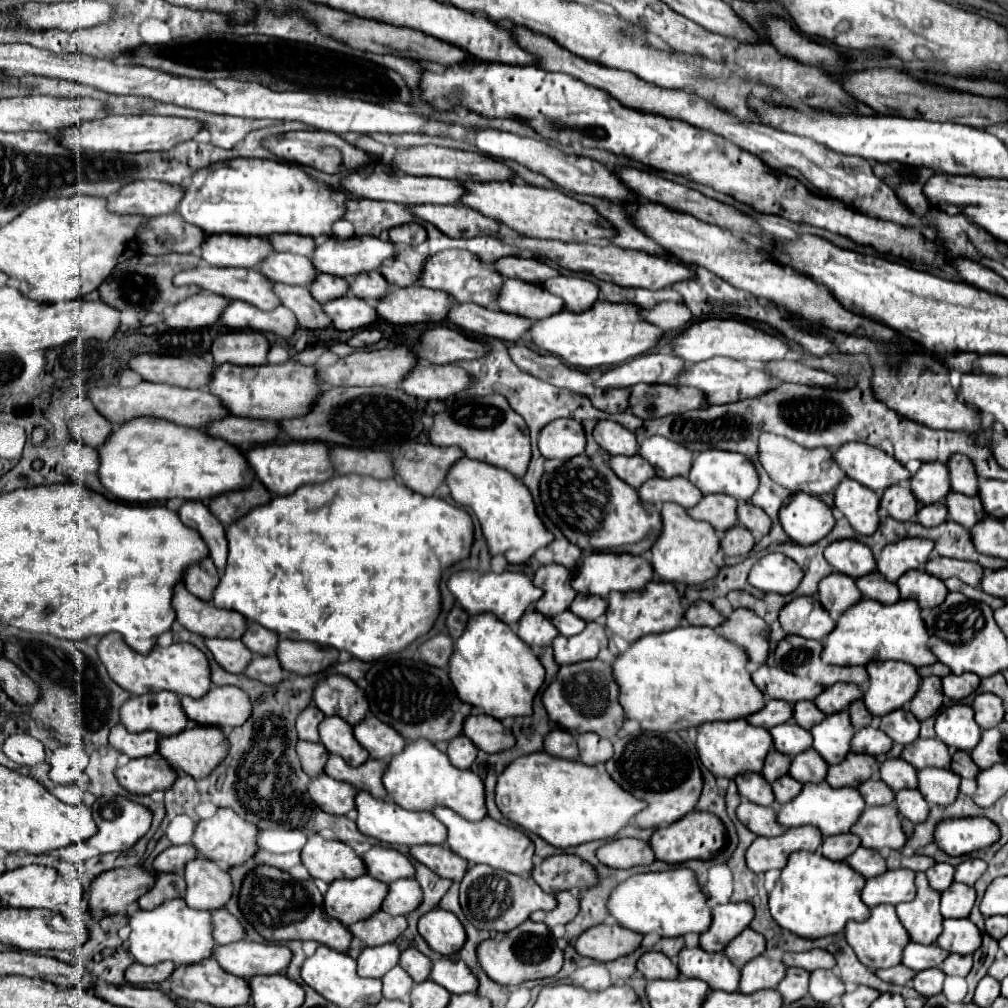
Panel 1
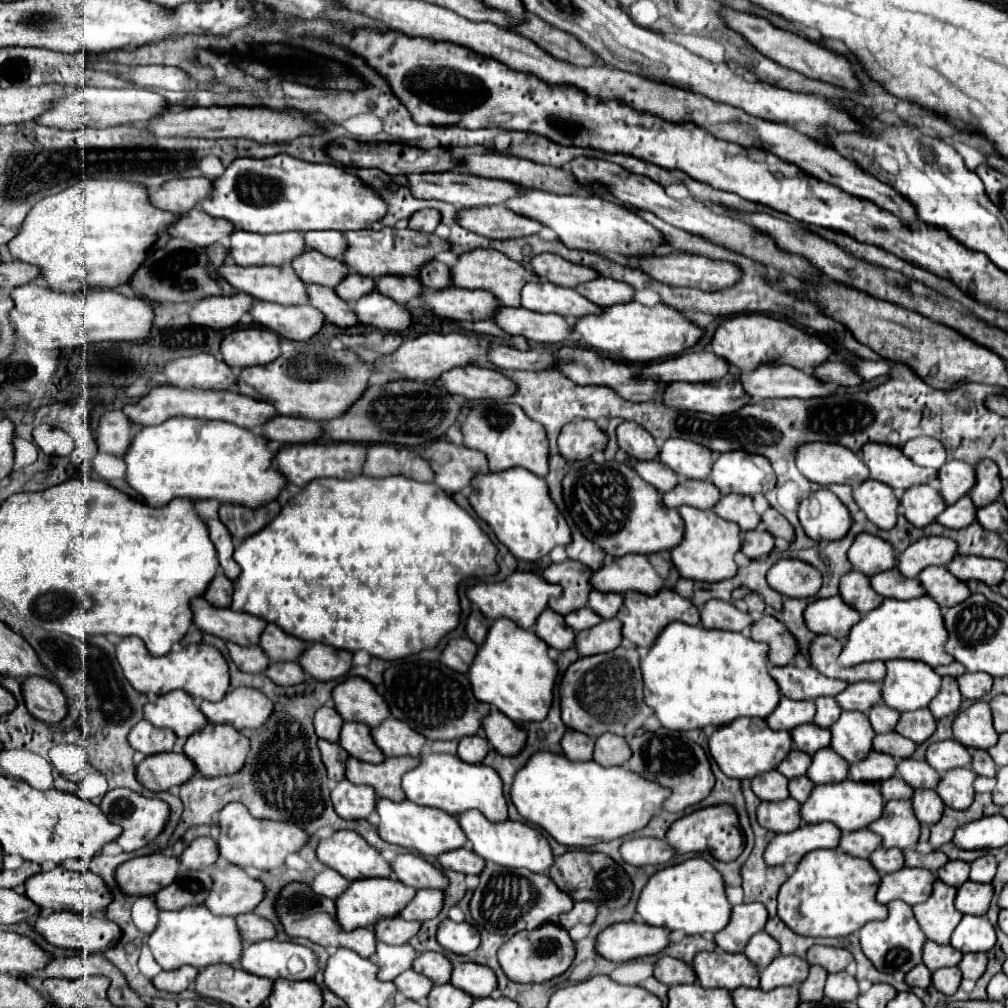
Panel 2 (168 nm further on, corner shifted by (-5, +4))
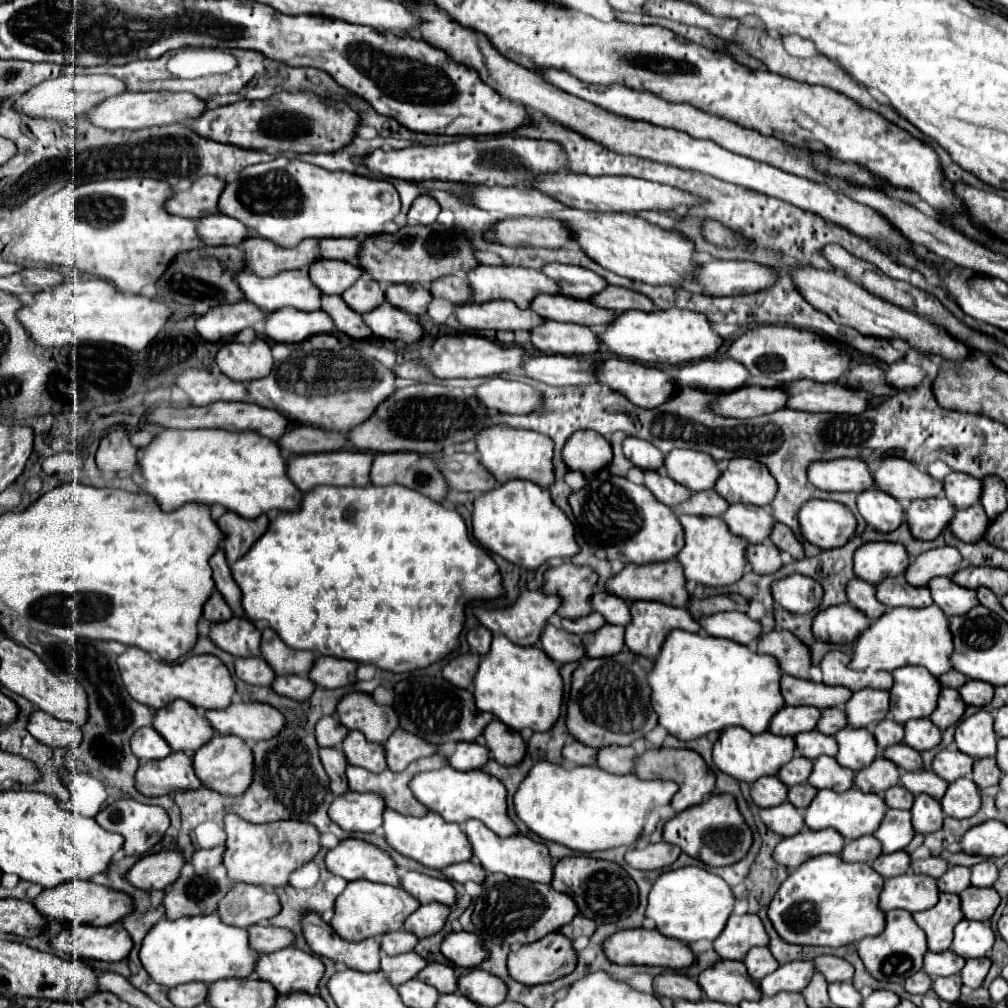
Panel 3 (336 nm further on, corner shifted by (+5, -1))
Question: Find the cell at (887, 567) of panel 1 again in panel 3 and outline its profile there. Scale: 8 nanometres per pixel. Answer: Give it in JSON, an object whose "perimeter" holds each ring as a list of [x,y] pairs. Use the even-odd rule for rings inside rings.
{"perimeter":[[[937,547],[921,553],[905,571],[905,579],[915,587],[927,587],[933,577],[953,577],[963,565],[963,557],[955,547]]]}

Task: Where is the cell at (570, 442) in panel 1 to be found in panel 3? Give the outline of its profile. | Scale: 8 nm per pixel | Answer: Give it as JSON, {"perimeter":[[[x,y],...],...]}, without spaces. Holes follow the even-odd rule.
{"perimeter":[[[577,431],[569,437],[569,441],[565,443],[563,447],[563,461],[567,463],[569,469],[573,471],[581,471],[583,475],[595,475],[597,471],[601,471],[603,467],[609,467],[611,461],[613,461],[613,449],[611,449],[611,443],[601,437],[599,433],[595,431]]]}

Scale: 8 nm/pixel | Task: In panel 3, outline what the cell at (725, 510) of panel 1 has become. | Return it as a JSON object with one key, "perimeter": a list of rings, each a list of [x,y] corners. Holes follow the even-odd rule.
{"perimeter":[[[737,503],[737,505],[731,505],[721,517],[725,519],[725,523],[735,535],[747,539],[753,545],[767,541],[775,527],[773,515],[769,515],[765,509],[757,505]]]}

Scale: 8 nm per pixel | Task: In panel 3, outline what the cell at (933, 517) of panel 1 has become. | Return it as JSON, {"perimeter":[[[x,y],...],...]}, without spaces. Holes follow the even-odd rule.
{"perimeter":[[[981,503],[965,511],[957,511],[957,515],[953,517],[953,523],[949,525],[949,529],[965,543],[975,543],[983,539],[985,527],[989,527],[989,517],[985,515]]]}

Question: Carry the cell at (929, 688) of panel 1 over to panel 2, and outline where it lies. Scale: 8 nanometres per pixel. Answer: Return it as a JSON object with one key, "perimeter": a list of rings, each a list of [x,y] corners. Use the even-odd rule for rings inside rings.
{"perimeter":[[[943,676],[939,694],[931,700],[929,710],[931,710],[931,714],[939,720],[939,718],[943,718],[943,716],[951,716],[951,714],[955,714],[955,712],[959,710],[961,700],[963,700],[963,696],[961,696],[961,692],[959,692],[959,688],[957,688],[955,678],[951,678],[951,676]]]}

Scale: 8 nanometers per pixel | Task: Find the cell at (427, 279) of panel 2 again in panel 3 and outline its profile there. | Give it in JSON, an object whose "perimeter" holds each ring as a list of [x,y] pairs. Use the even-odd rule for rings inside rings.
{"perimeter":[[[449,275],[449,277],[441,277],[441,279],[433,281],[431,295],[447,299],[453,305],[457,305],[457,303],[471,303],[469,295],[473,295],[473,293],[469,291],[469,283],[465,283],[465,277]]]}

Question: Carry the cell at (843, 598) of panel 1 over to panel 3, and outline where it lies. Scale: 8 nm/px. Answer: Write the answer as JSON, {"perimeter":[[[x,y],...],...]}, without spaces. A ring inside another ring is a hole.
{"perimeter":[[[853,579],[853,581],[849,581],[849,585],[847,585],[847,595],[849,595],[849,603],[851,603],[853,607],[861,609],[861,611],[869,617],[869,621],[879,619],[879,617],[887,611],[887,607],[875,597],[875,587],[869,585],[869,583],[863,581],[863,579]]]}

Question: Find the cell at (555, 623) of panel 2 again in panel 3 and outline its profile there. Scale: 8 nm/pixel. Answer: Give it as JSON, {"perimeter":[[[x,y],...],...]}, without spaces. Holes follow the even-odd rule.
{"perimeter":[[[553,625],[545,627],[545,631],[541,635],[541,647],[559,665],[581,661],[585,657],[585,647],[581,643],[581,637],[561,631]]]}

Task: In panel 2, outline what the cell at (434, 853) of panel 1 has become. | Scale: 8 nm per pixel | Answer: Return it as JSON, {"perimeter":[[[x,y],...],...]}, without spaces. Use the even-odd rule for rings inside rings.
{"perimeter":[[[459,848],[459,850],[443,852],[443,854],[437,856],[437,862],[445,870],[455,870],[455,872],[461,872],[461,874],[479,874],[483,870],[483,866],[485,866],[485,860],[479,858],[469,848]]]}

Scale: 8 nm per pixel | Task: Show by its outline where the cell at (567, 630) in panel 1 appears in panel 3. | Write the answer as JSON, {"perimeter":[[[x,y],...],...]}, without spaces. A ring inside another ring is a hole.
{"perimeter":[[[597,613],[581,617],[581,619],[563,619],[563,629],[575,635],[585,635],[585,633],[593,633],[597,629],[601,629],[605,625],[605,619]]]}

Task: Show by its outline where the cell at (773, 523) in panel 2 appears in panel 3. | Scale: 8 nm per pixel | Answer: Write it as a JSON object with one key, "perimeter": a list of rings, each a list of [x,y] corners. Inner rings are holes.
{"perimeter":[[[775,523],[775,529],[771,533],[771,541],[781,549],[787,551],[793,559],[803,559],[805,551],[803,545],[797,541],[797,537],[793,535],[793,531],[789,527],[785,527],[783,523]]]}

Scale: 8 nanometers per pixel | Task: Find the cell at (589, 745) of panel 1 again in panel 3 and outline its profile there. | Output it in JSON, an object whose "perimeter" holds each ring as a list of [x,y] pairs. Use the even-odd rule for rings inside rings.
{"perimeter":[[[609,745],[599,749],[597,767],[607,773],[633,773],[633,755],[637,755],[633,747]]]}

